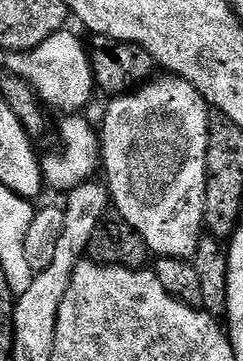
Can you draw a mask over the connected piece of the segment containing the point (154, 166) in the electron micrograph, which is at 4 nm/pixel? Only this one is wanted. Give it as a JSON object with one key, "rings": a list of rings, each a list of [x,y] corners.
{"rings":[[[160,76],[154,81],[146,80],[140,87],[108,102],[110,105],[105,109],[101,125],[99,121],[103,177],[105,173],[112,208],[143,235],[143,243],[147,243],[150,254],[189,259],[201,242],[205,223],[205,172],[211,109],[187,79]]]}

